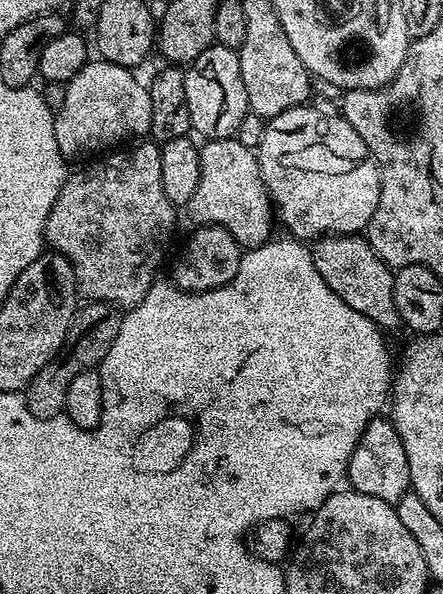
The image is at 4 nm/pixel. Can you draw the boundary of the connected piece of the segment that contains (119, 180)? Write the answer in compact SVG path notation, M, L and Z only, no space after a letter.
M147 141L137 142L137 147L132 147L129 151L116 149L103 157L97 158L97 163L92 163L89 167L84 167L81 171L73 170L68 178L64 180L62 189L50 209L50 217L44 226L44 238L47 246L57 255L65 255L70 261L70 265L76 274L76 286L81 296L85 295L85 300L95 301L98 303L111 303L120 309L131 309L139 305L142 297L157 282L158 275L156 270L160 267L160 262L164 259L164 250L168 247L168 242L172 239L172 230L176 227L177 208L173 207L170 197L166 197L166 189L162 189L162 157L160 156L160 147L155 142Z

